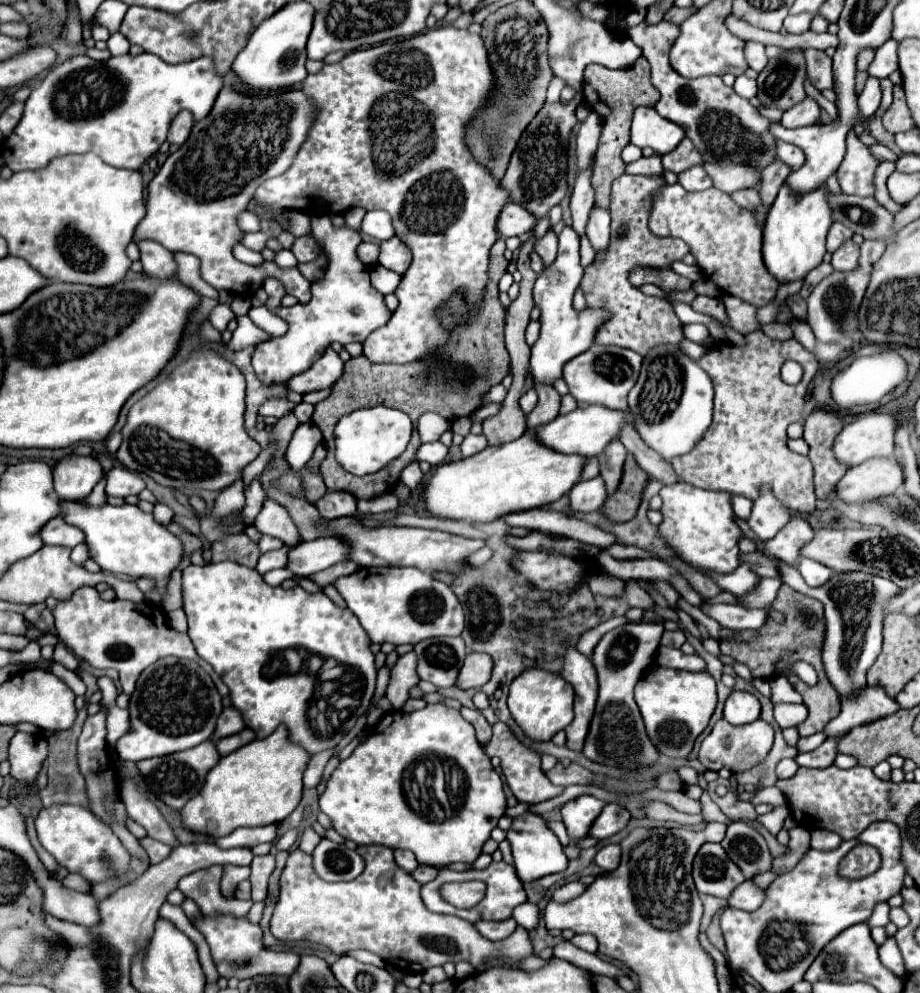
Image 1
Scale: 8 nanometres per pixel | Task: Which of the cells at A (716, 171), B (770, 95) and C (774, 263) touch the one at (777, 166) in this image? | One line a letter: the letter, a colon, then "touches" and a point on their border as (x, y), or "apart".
A: touches (760, 180)
B: apart
C: touches (776, 195)

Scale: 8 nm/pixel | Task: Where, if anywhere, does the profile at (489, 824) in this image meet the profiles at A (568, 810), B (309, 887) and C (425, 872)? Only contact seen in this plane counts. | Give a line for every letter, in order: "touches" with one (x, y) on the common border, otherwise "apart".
A: apart
B: touches (377, 844)
C: touches (428, 864)

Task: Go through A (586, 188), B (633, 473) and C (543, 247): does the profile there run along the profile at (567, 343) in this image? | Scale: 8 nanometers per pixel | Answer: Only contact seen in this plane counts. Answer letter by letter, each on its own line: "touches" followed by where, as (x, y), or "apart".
A: touches (575, 231)
B: apart
C: touches (556, 253)

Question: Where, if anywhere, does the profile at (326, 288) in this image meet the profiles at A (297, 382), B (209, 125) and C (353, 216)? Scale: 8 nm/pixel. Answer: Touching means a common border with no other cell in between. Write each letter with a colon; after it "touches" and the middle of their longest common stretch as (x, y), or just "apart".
A: touches (310, 367)
B: touches (277, 279)
C: touches (351, 228)

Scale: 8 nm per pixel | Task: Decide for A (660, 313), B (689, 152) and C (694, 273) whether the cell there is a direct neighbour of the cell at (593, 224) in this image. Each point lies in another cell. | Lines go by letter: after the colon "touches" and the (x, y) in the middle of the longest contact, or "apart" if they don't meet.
A: touches (609, 231)
B: apart
C: apart

